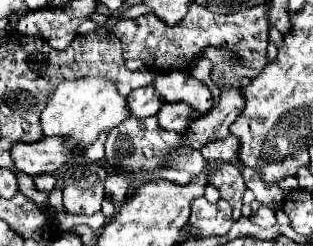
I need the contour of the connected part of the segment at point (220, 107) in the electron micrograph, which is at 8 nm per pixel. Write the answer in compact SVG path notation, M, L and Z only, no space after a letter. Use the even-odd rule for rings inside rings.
M240 87L224 89L220 93L220 99L214 105L214 109L210 113L198 117L196 121L192 121L192 125L184 133L186 141L182 141L182 145L188 145L188 147L200 151L206 143L228 137L230 125L242 113L244 105L246 105L246 99L240 91Z

